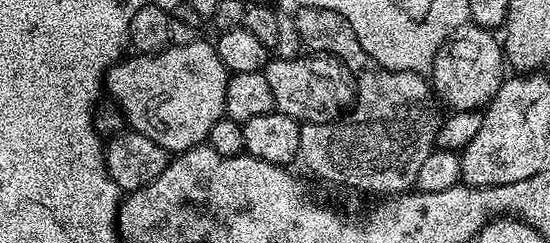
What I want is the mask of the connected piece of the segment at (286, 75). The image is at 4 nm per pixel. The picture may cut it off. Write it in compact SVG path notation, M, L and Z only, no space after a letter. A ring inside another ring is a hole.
M319 53L313 54L312 59L297 57L295 59L269 58L263 72L266 85L270 85L270 93L274 93L276 110L290 118L305 123L334 123L351 108L354 102L354 84L344 66L337 59L325 57Z

